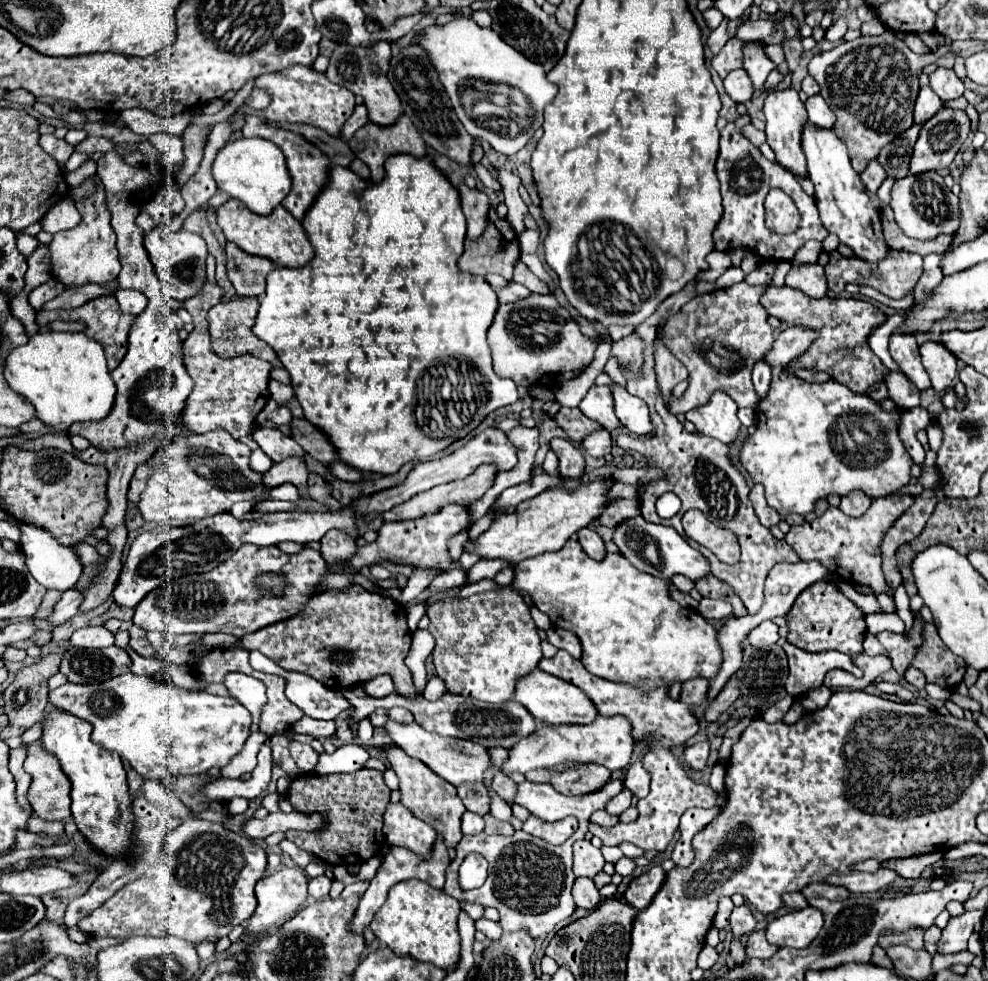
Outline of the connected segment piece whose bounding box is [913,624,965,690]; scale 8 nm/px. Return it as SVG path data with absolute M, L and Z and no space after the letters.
M925 624L925 640L917 654L917 660L913 660L913 666L925 674L927 682L939 684L949 690L953 690L965 674L963 658L955 656L943 644L935 624Z

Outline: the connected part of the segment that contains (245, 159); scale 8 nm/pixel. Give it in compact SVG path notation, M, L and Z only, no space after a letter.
M237 138L225 144L213 164L211 174L219 186L219 190L229 192L231 198L241 200L255 214L269 214L273 206L281 204L285 194L291 190L291 178L285 166L283 152L265 138Z

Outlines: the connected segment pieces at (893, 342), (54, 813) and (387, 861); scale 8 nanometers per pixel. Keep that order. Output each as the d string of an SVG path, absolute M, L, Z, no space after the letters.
M893 332L889 336L889 352L893 356L893 360L901 366L901 370L905 372L905 376L919 388L925 390L931 386L929 376L921 364L921 356L919 356L919 344L915 340L913 334L907 332Z
M33 742L23 764L25 772L31 774L33 782L29 786L29 802L33 812L43 820L71 820L71 798L69 798L69 780L61 774L57 758L45 754L39 742Z
M437 834L435 842L433 842L433 848L431 848L431 856L429 858L421 858L419 854L403 848L403 846L389 846L389 852L385 854L375 878L371 880L371 886L367 888L365 896L361 898L357 910L355 910L355 916L351 918L349 922L349 930L355 934L355 936L363 936L365 928L369 928L373 916L377 914L377 910L383 906L385 898L387 898L387 892L391 890L391 886L395 886L397 882L401 880L409 880L409 878L417 878L417 880L423 880L427 884L431 884L433 888L443 888L443 882L445 882L445 870L447 866L451 864L449 860L449 854L447 854L447 846L443 842L443 836Z

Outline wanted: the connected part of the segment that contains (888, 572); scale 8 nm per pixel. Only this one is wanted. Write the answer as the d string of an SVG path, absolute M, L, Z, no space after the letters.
M925 490L923 494L915 496L913 506L895 520L895 524L885 532L883 540L881 540L881 560L883 560L883 574L885 574L885 582L889 586L889 596L893 598L897 586L901 584L901 574L895 566L895 550L913 540L923 528L925 522L929 520L929 514L933 514L933 506L937 504L933 490Z

